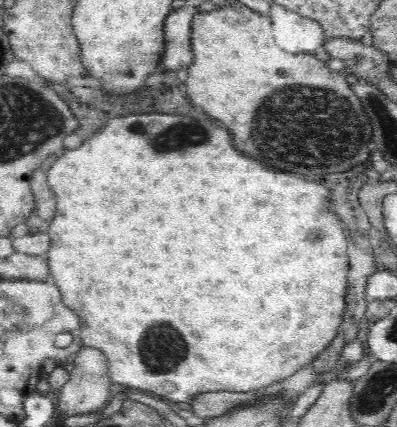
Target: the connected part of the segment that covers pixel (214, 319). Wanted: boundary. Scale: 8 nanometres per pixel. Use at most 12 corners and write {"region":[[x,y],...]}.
{"region":[[187,116],[46,172],[115,387],[189,403],[344,320],[328,186]]}

